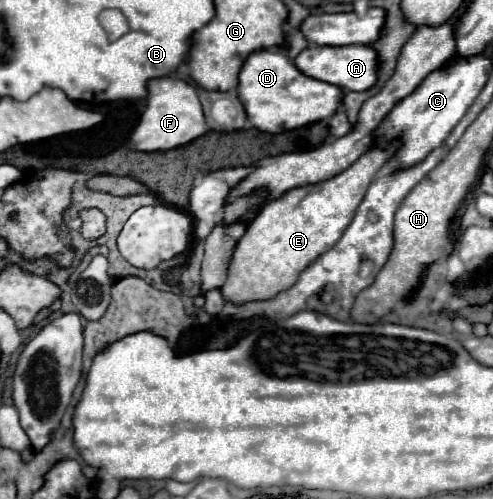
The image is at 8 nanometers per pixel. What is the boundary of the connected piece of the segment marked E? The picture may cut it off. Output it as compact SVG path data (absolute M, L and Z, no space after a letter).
M395 145L391 149L375 147L333 179L297 187L295 191L271 201L255 217L235 249L229 277L221 287L223 297L235 305L243 305L249 301L267 301L291 289L299 275L339 241L339 235L343 235L355 217L355 211L373 177L387 163L387 159L393 157L393 153Z

